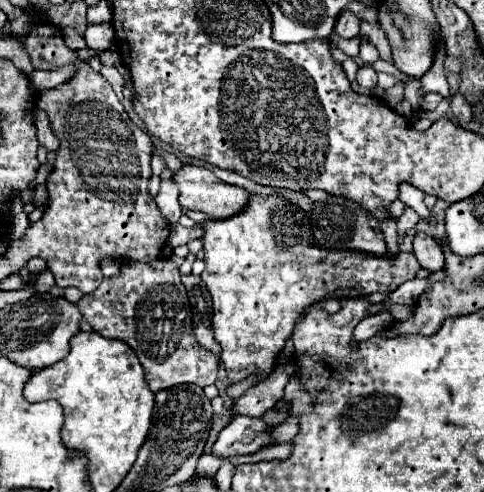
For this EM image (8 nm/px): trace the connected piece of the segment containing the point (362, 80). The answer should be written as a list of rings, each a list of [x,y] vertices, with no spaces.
[[[363,66],[357,72],[357,84],[363,88],[375,88],[377,86],[377,72],[371,66]]]

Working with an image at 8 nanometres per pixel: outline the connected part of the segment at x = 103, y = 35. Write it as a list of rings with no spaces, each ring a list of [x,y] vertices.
[[[109,22],[89,26],[85,32],[85,40],[87,40],[89,48],[107,50],[107,48],[111,48],[111,42],[113,42],[113,26]]]

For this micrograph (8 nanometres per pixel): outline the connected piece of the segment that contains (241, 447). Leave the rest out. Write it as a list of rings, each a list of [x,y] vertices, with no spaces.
[[[233,416],[233,420],[219,432],[211,454],[217,458],[233,458],[241,454],[253,454],[269,444],[269,428],[261,418]]]

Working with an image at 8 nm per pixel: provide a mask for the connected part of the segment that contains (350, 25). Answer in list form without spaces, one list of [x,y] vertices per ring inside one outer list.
[[[343,10],[335,22],[335,34],[341,38],[353,38],[359,34],[359,18],[351,10]]]

